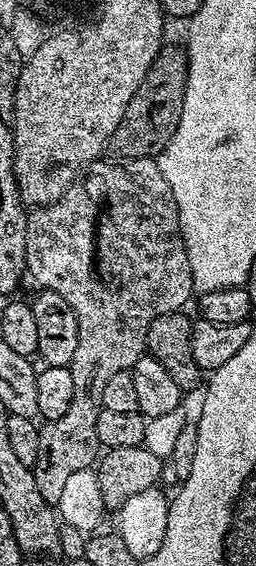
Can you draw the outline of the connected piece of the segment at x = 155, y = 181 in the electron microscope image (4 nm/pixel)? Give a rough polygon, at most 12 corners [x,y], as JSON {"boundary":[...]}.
{"boundary":[[152,158],[98,160],[25,220],[75,392],[39,429],[43,500],[98,461],[103,387],[186,309],[191,264]]}

